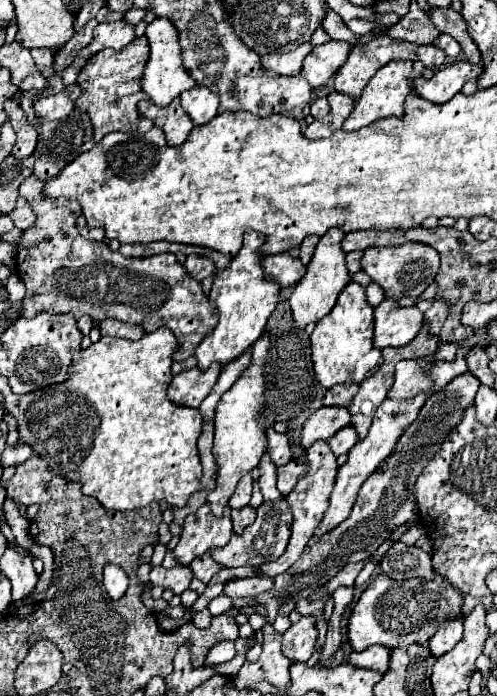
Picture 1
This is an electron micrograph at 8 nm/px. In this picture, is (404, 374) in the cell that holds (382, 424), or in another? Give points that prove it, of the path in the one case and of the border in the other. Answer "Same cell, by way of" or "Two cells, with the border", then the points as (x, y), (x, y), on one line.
Two cells, with the border (388, 398), (396, 400), (405, 400), (412, 399), (414, 396), (420, 395), (421, 393), (431, 392)

